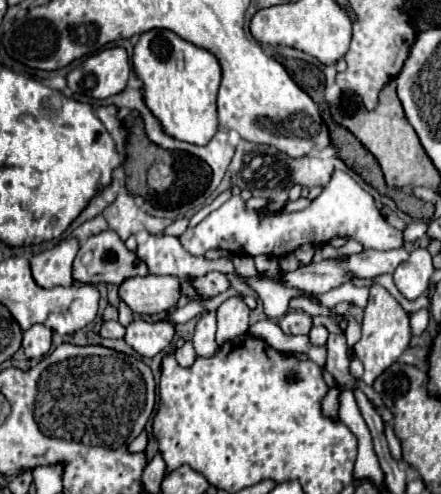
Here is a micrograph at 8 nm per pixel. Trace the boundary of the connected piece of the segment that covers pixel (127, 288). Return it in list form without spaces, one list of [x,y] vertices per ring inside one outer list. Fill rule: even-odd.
[[[144,275],[126,279],[118,287],[118,295],[138,315],[168,313],[182,297],[180,279],[174,275]]]

